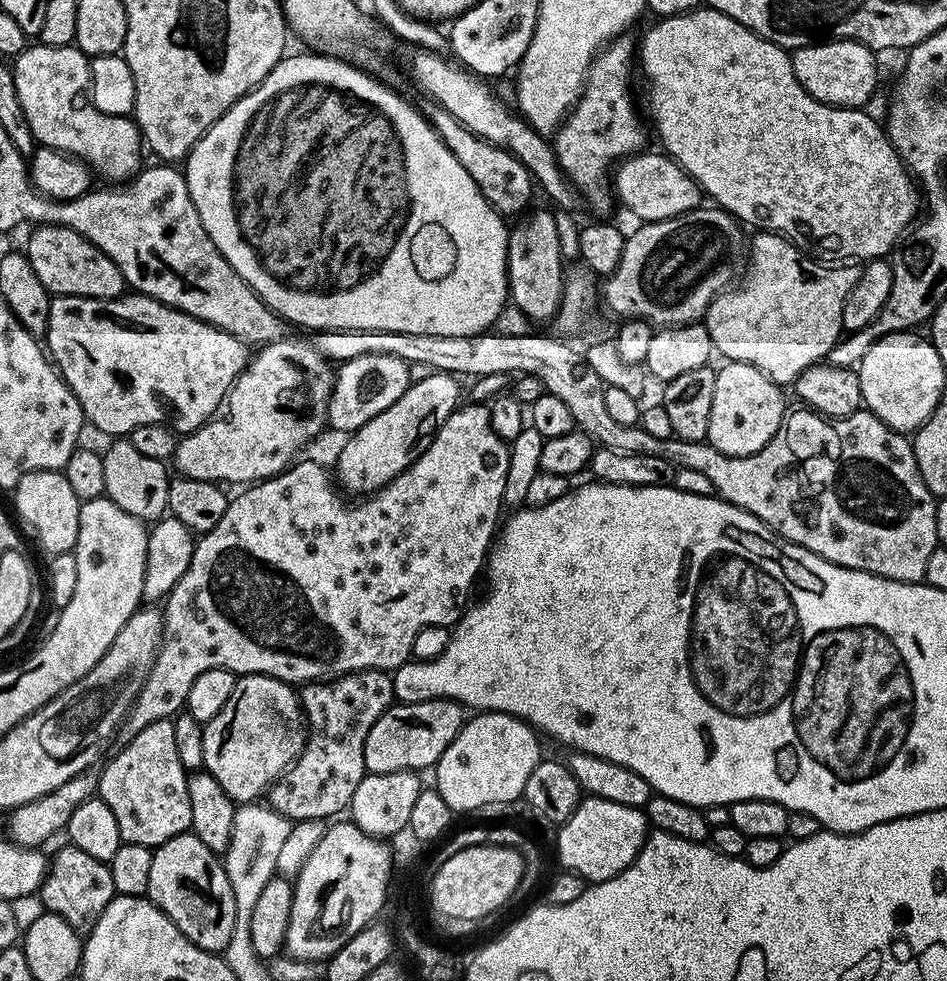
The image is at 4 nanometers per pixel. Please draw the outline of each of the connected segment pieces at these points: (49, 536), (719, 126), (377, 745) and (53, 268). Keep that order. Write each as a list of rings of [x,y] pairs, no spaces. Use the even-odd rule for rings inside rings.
[[[63,471],[28,472],[16,483],[14,495],[17,514],[36,531],[41,546],[48,554],[75,549],[82,501],[74,494],[70,482],[66,482]]]
[[[701,6],[694,12],[687,12],[682,16],[666,16],[657,19],[655,23],[645,34],[644,41],[638,44],[638,68],[640,64],[648,79],[648,108],[652,111],[652,124],[660,135],[659,147],[698,181],[701,193],[707,199],[708,196],[712,199],[709,201],[715,202],[741,225],[753,224],[756,230],[788,237],[801,252],[813,258],[837,256],[840,259],[837,261],[840,262],[879,261],[897,247],[898,237],[917,219],[916,207],[921,207],[922,200],[913,177],[888,140],[885,129],[879,123],[876,125],[874,117],[867,116],[860,108],[838,108],[814,99],[798,82],[792,69],[791,55],[785,49],[774,42],[763,40],[756,32],[734,22],[734,18],[726,14],[715,12],[713,8]]]
[[[427,700],[417,704],[393,703],[370,726],[364,743],[365,773],[390,774],[391,772],[419,773],[420,768],[431,769],[442,758],[446,746],[462,730],[466,719],[464,705],[456,700]]]
[[[40,226],[28,240],[26,255],[34,274],[49,293],[56,296],[89,296],[95,300],[110,300],[126,292],[124,275],[100,248],[95,248],[85,236],[68,227]]]

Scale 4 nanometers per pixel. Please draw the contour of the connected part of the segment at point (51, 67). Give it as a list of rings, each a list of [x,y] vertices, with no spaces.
[[[42,43],[29,46],[19,56],[15,57],[14,75],[18,102],[22,102],[24,117],[32,131],[33,141],[37,145],[55,148],[56,151],[63,152],[83,162],[95,175],[97,172],[98,175],[105,176],[108,180],[124,182],[141,171],[140,148],[142,149],[142,137],[135,119],[127,116],[111,116],[98,111],[92,105],[90,99],[90,85],[92,83],[90,60],[79,48],[75,46],[55,48]]]

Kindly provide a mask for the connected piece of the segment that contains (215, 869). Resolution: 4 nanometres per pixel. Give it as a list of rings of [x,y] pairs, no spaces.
[[[191,831],[184,832],[181,836],[175,836],[167,840],[165,844],[159,845],[153,851],[154,862],[150,866],[150,886],[148,887],[147,899],[162,909],[167,916],[202,950],[207,952],[223,953],[230,942],[235,926],[235,904],[234,893],[230,888],[230,880],[221,857],[212,852]]]

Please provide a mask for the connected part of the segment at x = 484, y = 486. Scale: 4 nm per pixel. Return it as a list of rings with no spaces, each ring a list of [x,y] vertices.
[[[487,403],[466,404],[457,407],[456,411],[450,414],[450,418],[446,418],[446,422],[432,437],[427,450],[397,480],[391,480],[379,492],[361,499],[364,501],[360,505],[348,505],[343,500],[345,497],[334,487],[334,476],[329,469],[327,472],[318,461],[304,459],[293,463],[268,480],[245,487],[241,491],[244,492],[241,496],[233,495],[228,501],[226,514],[222,514],[222,519],[218,521],[218,526],[203,533],[195,541],[186,574],[178,578],[178,582],[172,587],[172,593],[163,601],[164,641],[160,644],[156,661],[142,690],[136,695],[132,711],[125,716],[124,723],[118,729],[119,739],[122,738],[121,741],[124,742],[130,741],[142,730],[146,730],[150,722],[172,720],[187,705],[190,686],[194,686],[194,678],[198,678],[198,674],[206,674],[206,670],[211,668],[225,668],[235,672],[237,677],[272,676],[291,686],[327,682],[337,676],[349,676],[351,672],[391,674],[409,663],[414,638],[418,638],[423,628],[426,626],[448,628],[455,625],[469,607],[468,595],[472,592],[472,583],[475,582],[476,575],[479,572],[481,575],[485,571],[498,525],[502,520],[500,512],[502,513],[504,508],[504,494],[508,491],[506,474],[509,445],[494,432]]]

